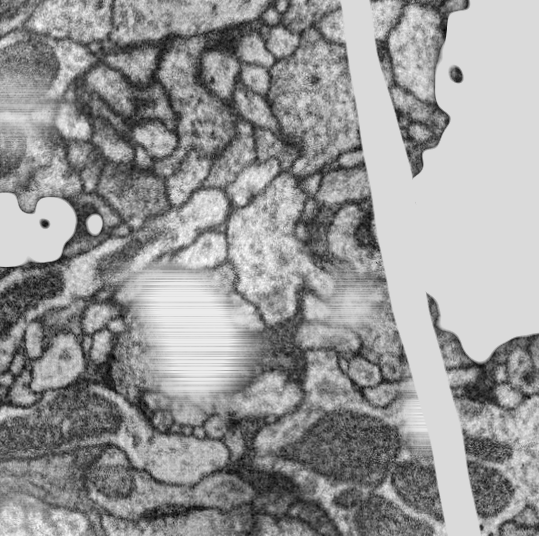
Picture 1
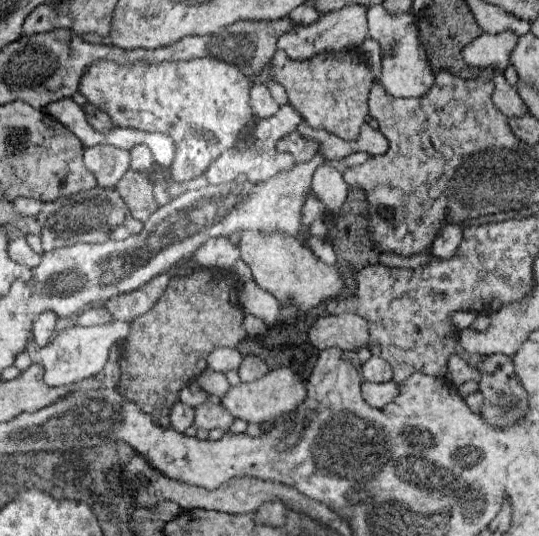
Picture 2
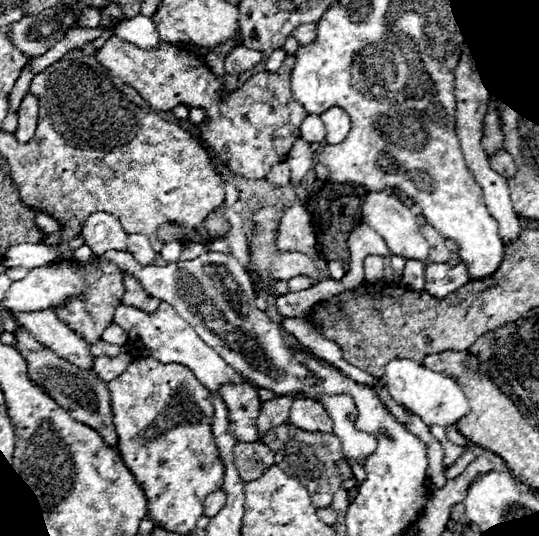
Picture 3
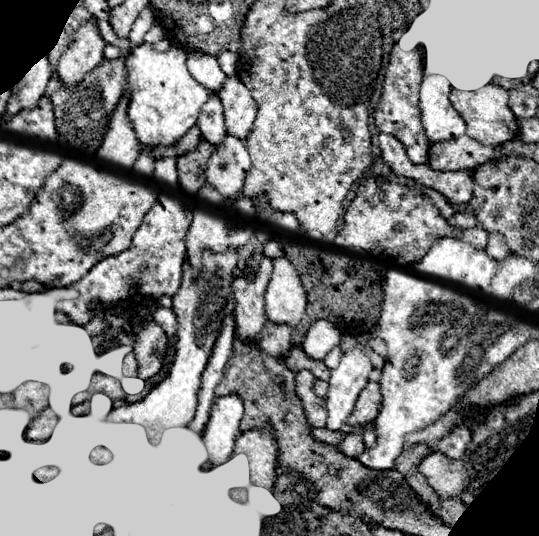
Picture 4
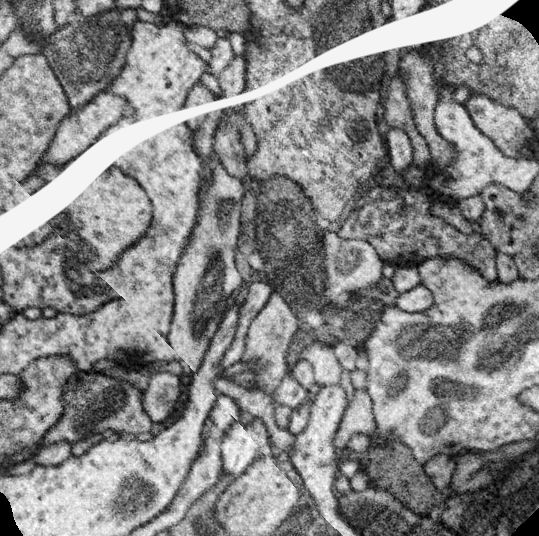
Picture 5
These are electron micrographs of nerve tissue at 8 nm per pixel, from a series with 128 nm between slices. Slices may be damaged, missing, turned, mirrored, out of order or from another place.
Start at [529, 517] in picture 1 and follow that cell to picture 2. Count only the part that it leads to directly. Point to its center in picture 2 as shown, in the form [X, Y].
[501, 523]

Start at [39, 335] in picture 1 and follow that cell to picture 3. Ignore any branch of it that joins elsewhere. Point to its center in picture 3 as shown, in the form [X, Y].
[393, 493]

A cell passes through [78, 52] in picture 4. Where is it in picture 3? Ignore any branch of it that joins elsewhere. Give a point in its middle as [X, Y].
[67, 487]

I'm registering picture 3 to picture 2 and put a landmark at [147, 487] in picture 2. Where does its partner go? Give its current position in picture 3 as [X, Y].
[520, 279]

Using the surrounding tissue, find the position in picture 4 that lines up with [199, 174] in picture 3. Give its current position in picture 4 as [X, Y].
[326, 186]

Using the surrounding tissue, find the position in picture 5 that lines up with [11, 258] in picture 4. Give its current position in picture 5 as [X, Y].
[25, 285]

